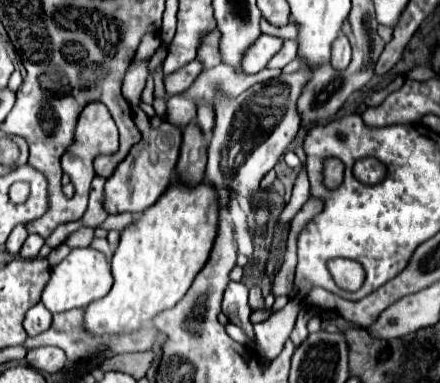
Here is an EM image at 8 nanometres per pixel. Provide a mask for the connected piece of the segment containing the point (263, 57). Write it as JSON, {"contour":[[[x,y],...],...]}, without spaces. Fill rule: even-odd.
{"contour":[[[261,34],[259,40],[255,40],[251,44],[251,50],[247,50],[247,54],[243,54],[243,70],[245,72],[259,72],[267,66],[267,62],[279,52],[279,48],[283,46],[283,40],[281,38],[275,38],[275,36],[267,36],[267,34]]]}

